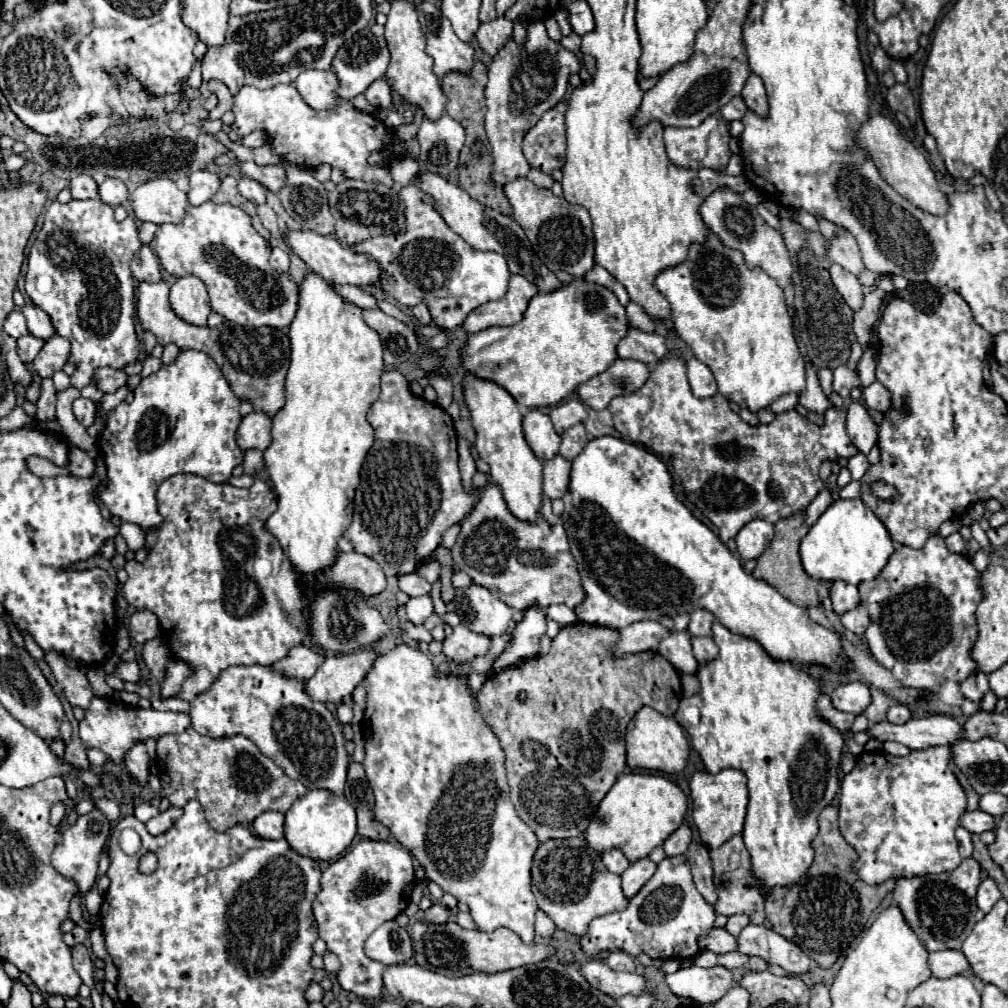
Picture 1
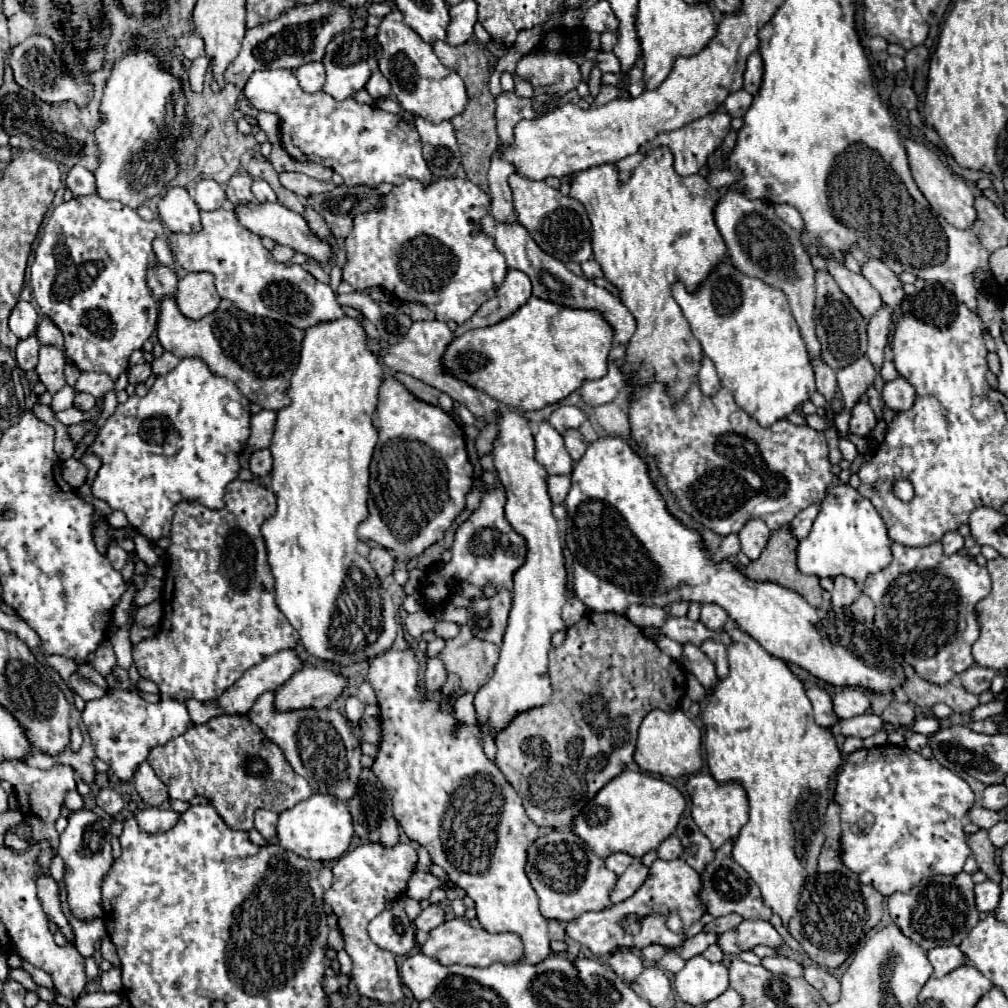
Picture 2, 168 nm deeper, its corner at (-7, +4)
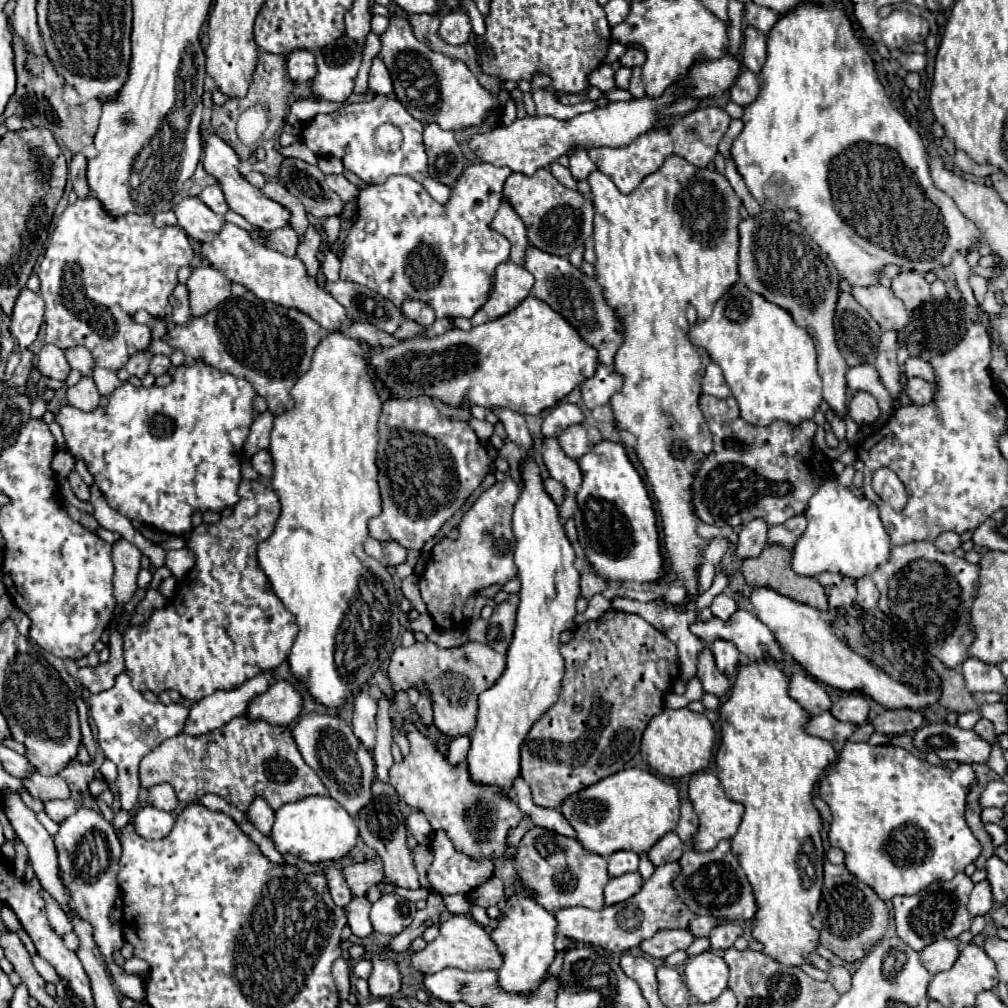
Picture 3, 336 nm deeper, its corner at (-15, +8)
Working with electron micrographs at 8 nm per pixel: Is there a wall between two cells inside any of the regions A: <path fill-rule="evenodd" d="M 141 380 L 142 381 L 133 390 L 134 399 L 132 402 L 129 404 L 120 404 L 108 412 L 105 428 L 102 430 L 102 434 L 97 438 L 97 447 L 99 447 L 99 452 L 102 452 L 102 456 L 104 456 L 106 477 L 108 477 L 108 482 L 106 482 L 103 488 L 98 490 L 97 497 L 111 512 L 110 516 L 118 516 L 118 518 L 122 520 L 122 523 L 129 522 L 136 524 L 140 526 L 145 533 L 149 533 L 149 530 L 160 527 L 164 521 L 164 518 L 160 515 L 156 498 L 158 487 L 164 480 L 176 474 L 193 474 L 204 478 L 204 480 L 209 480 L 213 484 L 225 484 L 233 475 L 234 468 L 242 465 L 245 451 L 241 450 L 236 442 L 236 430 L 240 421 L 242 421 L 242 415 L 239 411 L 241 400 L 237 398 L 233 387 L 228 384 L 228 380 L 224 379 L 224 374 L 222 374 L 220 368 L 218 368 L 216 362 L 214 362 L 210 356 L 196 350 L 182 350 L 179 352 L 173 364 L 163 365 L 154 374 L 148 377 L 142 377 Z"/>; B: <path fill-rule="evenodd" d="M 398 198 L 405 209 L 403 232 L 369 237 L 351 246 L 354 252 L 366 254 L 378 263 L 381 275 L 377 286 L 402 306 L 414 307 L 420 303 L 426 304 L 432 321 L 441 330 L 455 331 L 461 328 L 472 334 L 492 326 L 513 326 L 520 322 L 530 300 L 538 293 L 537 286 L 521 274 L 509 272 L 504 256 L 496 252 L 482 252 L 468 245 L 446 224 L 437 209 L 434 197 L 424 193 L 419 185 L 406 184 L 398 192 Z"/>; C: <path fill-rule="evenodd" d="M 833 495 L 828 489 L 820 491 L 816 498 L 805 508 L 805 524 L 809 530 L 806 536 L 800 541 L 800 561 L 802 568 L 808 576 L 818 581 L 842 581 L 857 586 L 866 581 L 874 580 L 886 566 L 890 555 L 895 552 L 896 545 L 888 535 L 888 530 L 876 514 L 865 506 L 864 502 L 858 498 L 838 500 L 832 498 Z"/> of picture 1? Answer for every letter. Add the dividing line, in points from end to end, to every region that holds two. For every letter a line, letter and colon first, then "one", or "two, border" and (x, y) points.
A: one
B: two, border (511, 273), (504, 295), (499, 299), (493, 299), (478, 305), (461, 322), (460, 327)
C: two, border (834, 500), (820, 514), (809, 527)

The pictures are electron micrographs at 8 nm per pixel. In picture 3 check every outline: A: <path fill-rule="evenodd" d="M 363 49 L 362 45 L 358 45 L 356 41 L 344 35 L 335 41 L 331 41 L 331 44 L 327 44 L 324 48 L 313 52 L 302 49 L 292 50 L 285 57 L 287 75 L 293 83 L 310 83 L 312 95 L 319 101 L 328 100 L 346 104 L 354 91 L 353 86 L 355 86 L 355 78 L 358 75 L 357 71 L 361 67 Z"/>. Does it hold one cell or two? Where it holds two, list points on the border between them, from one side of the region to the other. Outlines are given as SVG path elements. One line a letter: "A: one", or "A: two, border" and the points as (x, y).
A: two, border (313, 52), (316, 72), (309, 80), (310, 82)

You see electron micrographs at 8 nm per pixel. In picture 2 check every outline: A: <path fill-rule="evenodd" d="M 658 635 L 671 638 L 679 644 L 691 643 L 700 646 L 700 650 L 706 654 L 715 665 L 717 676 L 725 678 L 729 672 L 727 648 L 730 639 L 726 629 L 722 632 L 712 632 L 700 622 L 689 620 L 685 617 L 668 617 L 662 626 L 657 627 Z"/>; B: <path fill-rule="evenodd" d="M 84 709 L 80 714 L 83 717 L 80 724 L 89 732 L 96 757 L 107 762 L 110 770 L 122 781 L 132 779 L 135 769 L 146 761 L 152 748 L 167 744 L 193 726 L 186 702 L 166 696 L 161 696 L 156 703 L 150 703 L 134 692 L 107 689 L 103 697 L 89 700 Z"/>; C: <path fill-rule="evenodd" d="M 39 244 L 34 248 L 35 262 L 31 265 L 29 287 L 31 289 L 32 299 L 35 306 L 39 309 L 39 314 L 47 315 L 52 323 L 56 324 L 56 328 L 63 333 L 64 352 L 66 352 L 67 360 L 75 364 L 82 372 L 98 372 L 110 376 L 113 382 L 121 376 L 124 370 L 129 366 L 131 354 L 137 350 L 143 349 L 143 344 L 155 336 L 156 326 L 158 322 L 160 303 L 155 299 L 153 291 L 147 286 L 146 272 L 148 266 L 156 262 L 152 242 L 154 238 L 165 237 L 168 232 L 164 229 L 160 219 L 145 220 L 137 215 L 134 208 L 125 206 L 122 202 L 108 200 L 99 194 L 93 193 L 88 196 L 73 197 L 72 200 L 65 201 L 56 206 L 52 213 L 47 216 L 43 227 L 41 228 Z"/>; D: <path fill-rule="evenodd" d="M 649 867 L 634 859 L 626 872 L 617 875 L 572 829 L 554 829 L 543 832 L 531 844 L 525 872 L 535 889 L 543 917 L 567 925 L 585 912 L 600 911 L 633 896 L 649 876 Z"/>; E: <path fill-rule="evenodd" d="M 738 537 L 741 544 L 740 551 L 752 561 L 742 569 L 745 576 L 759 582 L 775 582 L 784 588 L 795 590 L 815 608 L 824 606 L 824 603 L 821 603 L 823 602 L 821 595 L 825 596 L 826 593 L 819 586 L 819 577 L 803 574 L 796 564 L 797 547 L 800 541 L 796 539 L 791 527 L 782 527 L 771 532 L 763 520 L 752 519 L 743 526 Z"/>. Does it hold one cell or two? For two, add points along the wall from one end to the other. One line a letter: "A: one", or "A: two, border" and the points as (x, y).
A: two, border (726, 644), (718, 639), (708, 638), (700, 647)
B: one
C: one
D: two, border (618, 875), (614, 887), (610, 891), (610, 900), (612, 902)
E: two, border (772, 532), (760, 554), (752, 561)

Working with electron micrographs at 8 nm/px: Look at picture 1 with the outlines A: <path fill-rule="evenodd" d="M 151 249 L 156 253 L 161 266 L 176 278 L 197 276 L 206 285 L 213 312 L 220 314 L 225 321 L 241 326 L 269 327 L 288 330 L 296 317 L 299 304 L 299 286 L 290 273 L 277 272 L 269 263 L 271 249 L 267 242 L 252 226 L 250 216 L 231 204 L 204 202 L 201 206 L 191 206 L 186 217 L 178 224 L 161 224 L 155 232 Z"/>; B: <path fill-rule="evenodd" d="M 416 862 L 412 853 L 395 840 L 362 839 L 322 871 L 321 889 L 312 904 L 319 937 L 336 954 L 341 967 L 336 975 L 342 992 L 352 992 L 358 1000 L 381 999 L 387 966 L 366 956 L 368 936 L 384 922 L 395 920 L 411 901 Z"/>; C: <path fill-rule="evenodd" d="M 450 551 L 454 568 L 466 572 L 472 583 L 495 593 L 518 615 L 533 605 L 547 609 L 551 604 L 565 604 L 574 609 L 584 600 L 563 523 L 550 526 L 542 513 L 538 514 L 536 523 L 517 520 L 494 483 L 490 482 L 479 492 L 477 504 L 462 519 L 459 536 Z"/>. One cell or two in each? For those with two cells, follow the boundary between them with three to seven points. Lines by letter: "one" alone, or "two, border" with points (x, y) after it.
A: one
B: one
C: one

